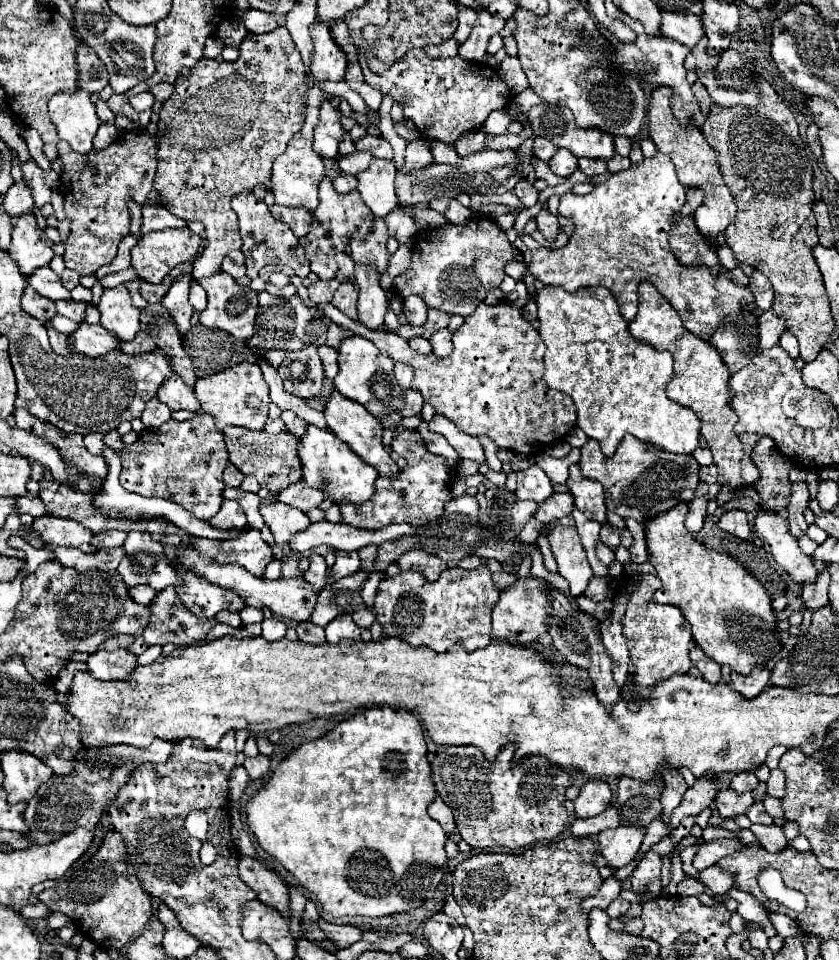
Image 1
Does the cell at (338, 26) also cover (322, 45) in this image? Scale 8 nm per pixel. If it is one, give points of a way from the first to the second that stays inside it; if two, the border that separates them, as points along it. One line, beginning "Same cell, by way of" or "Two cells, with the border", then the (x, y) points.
Two cells, with the border (329, 25), (329, 31), (331, 32), (332, 40), (335, 41), (335, 43), (343, 50), (343, 53), (345, 53), (348, 63)

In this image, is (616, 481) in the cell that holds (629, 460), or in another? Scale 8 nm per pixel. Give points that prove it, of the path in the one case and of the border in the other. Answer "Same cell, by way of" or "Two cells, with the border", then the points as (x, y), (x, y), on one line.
Same cell, by way of (630, 469)

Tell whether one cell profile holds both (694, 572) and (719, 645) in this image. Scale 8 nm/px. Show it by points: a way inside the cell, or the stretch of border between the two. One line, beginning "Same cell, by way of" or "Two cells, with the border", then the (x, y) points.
Same cell, by way of (706, 605)

